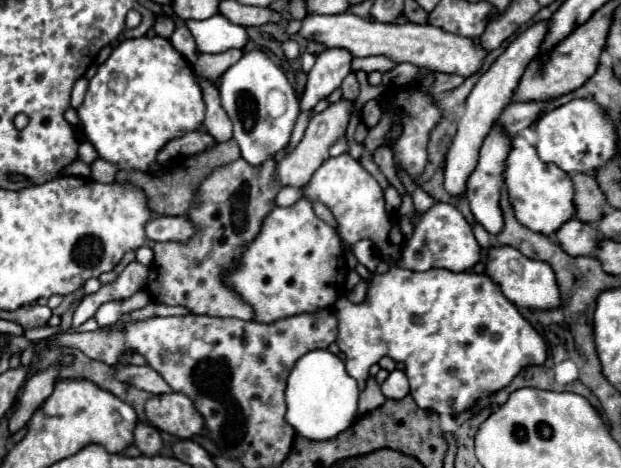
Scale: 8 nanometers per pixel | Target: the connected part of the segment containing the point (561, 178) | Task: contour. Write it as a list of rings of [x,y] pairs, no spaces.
[[[512,136],[510,140],[510,152],[504,160],[504,186],[508,188],[508,198],[514,208],[516,220],[540,234],[554,234],[564,222],[574,218],[574,186],[568,174],[560,170],[558,166],[540,162],[536,148],[528,144],[522,136]]]

